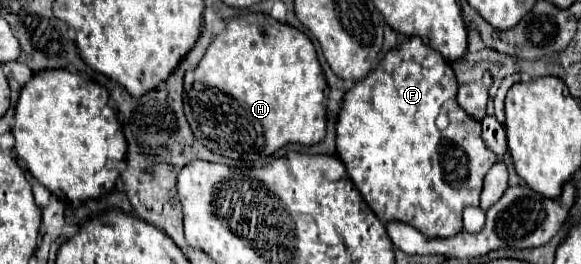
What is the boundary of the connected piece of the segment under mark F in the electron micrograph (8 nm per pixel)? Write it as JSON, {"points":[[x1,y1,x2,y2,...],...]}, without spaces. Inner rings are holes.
{"points":[[409,38,405,44,401,44,399,48,393,48,385,54,385,58,379,62,379,66,375,70,371,70,361,82,357,82,345,96,341,102,341,110,337,116,337,156,341,158,341,162,345,164,353,184,357,186,357,190,363,194,363,198,367,200,367,204,371,206,371,210,375,210,377,218,381,222,387,220,401,220,405,224,411,224,413,228,417,228,419,232,423,232,425,236,455,236,457,232,463,230,463,210,469,206,479,206,479,196,483,190,483,178,489,172,489,168,495,164,495,156,493,152,485,146,483,138,481,138,481,122,471,118,459,104,457,104,457,80,455,74,451,70,451,66,443,60,443,56,433,50,431,46,427,46,421,38]]}

